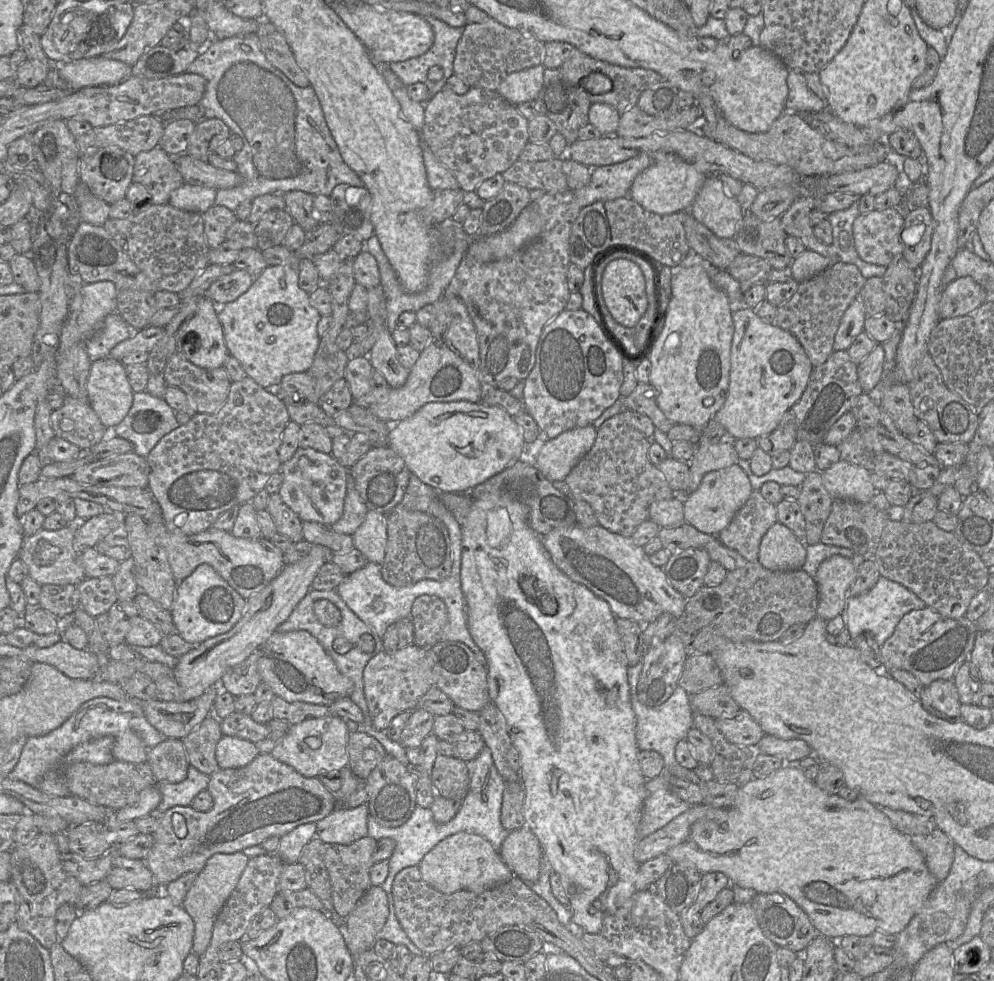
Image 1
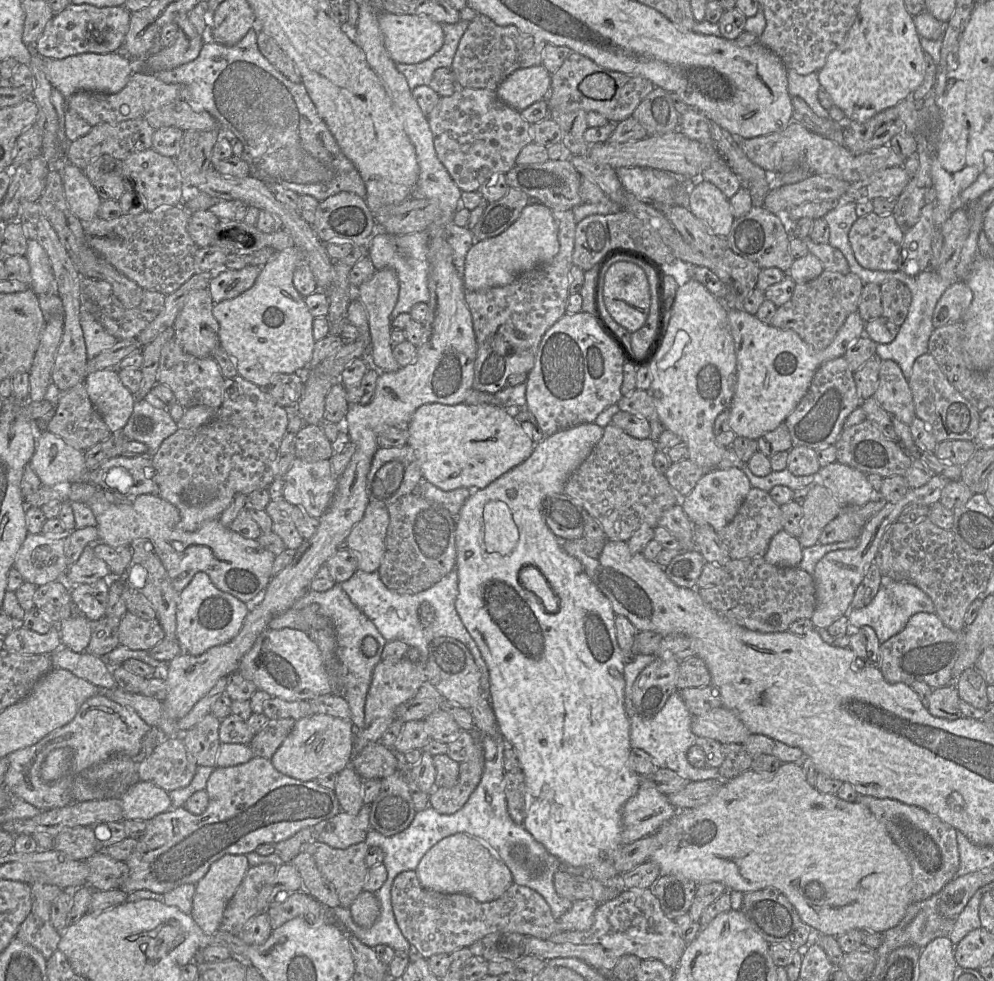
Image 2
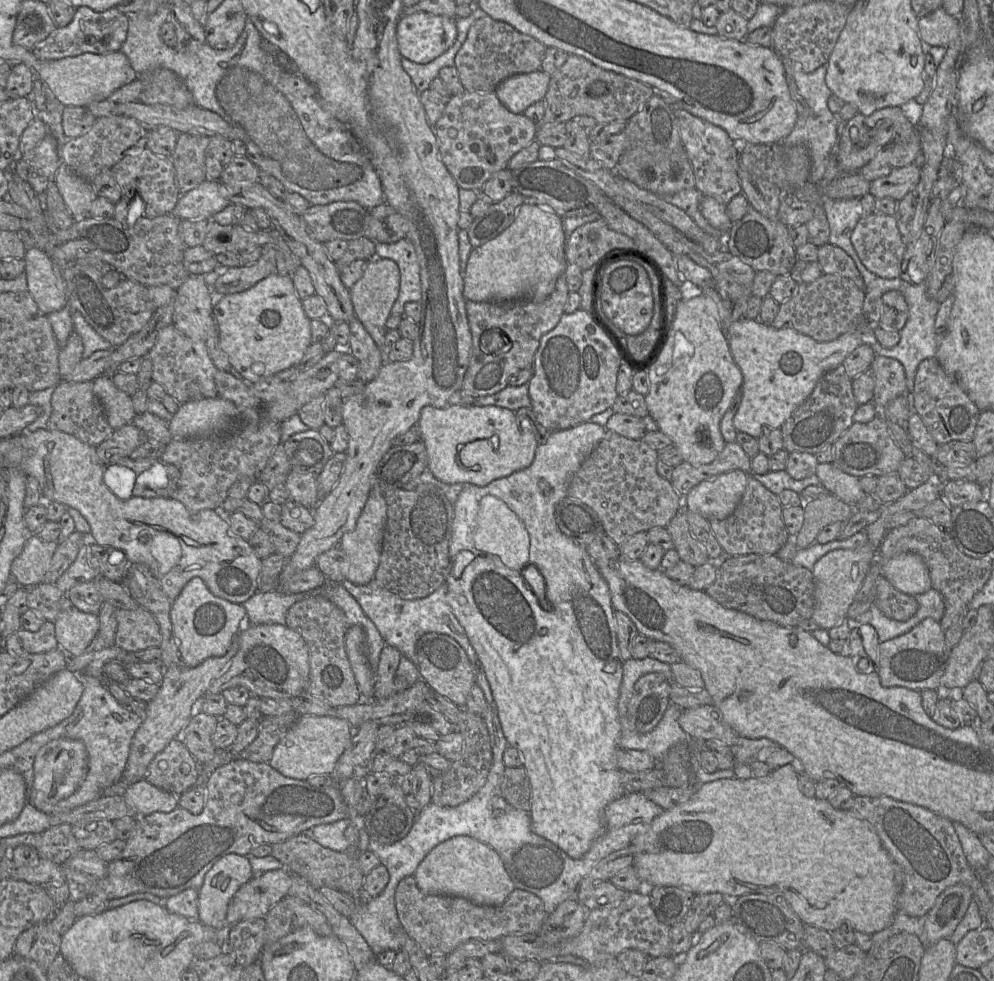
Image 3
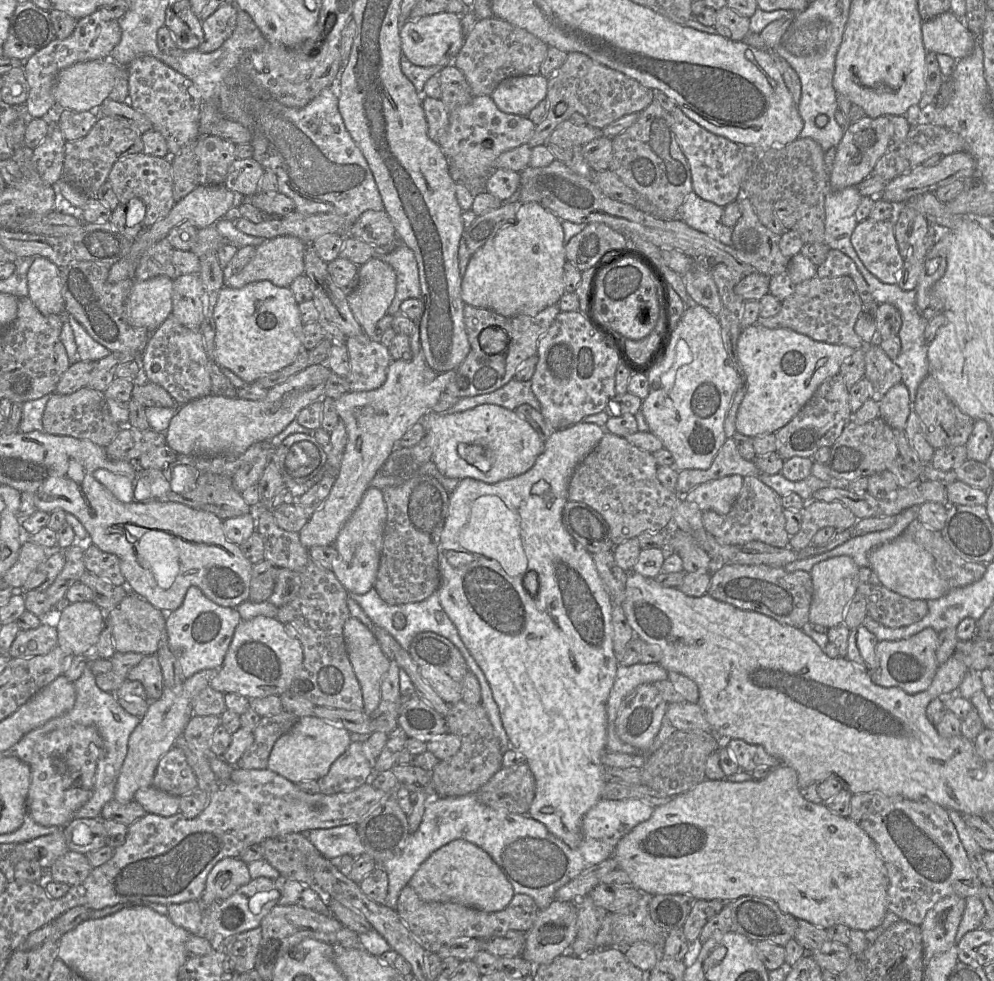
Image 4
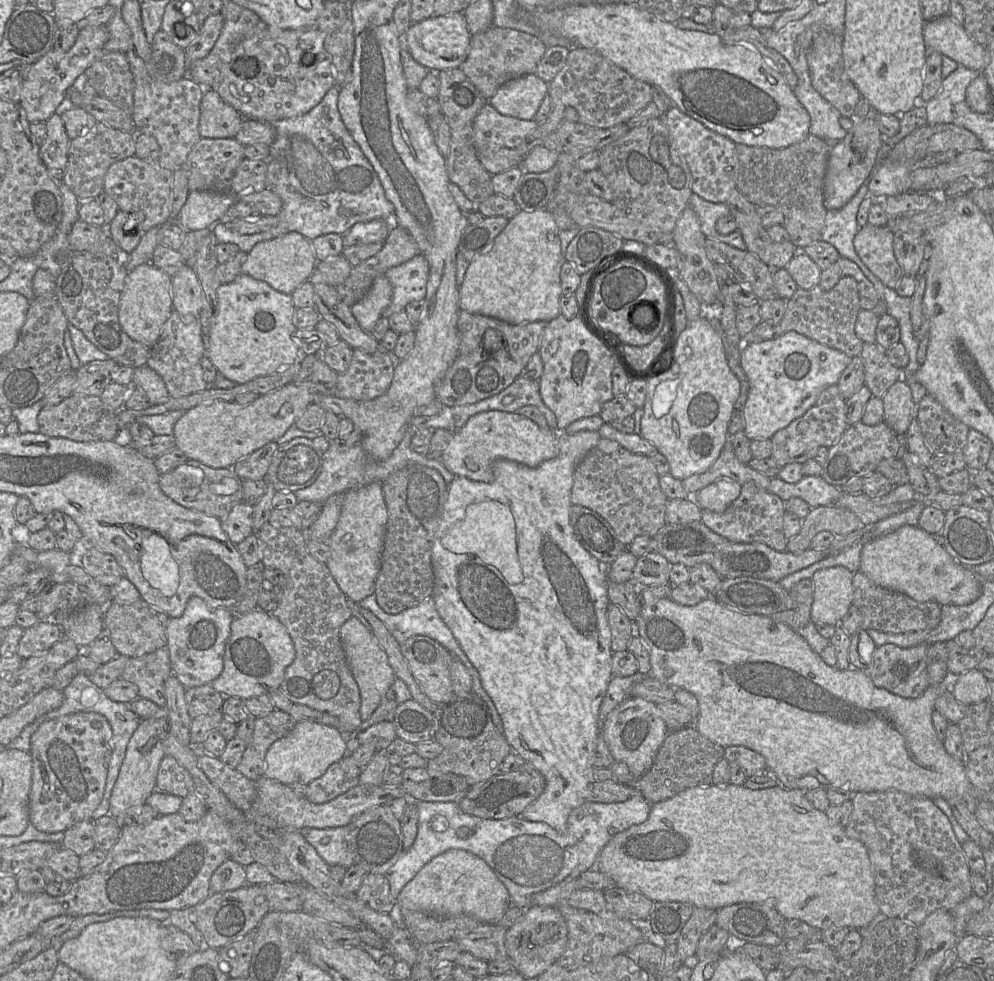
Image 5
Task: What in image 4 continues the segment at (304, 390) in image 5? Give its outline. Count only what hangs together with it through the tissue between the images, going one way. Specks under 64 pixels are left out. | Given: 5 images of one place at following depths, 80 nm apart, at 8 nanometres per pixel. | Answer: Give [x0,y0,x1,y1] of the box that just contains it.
[166,361,332,456]

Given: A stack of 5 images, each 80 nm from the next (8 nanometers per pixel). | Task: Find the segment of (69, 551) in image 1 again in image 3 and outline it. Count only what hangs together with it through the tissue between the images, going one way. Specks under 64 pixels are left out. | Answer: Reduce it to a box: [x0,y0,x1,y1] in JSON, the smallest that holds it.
[10,533,58,589]

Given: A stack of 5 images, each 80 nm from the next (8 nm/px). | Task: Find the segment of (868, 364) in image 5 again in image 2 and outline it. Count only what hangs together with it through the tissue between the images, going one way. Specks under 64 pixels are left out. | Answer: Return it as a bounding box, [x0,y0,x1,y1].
[874,360,916,426]

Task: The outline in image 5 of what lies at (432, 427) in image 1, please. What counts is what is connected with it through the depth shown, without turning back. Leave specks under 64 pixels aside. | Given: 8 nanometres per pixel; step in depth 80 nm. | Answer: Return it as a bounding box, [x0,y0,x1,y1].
[440,412,564,482]

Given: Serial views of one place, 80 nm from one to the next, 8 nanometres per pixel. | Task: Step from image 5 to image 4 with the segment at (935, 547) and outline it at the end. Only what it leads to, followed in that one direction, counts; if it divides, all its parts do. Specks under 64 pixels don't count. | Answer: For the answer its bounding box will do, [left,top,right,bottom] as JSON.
[869,534,951,599]

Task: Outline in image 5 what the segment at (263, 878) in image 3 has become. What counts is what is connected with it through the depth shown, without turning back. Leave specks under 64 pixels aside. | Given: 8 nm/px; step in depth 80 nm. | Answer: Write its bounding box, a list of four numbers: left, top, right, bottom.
[194,884,269,949]

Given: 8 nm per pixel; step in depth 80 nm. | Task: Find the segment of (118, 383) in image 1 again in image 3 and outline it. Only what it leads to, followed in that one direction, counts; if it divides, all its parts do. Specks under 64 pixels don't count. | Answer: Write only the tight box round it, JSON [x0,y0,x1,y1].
[93,374,136,430]

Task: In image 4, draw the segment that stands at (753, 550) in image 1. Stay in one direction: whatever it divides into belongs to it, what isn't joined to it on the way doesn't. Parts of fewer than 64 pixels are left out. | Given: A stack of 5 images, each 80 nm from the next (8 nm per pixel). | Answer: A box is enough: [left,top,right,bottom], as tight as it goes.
[702,477,790,548]

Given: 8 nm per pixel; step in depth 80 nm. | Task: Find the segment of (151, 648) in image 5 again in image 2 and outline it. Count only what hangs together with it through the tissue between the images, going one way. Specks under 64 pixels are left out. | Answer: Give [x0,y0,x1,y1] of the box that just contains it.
[118,611,165,651]

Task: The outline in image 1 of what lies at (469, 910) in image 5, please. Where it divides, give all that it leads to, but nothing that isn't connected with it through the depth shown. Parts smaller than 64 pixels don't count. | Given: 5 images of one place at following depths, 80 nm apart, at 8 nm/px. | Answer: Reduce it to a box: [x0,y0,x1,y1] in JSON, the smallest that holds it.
[418,832,514,894]

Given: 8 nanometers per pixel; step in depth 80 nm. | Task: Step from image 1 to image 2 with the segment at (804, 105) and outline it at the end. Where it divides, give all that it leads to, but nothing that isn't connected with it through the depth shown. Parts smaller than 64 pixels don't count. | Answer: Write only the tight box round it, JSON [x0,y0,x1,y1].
[787,69,830,118]

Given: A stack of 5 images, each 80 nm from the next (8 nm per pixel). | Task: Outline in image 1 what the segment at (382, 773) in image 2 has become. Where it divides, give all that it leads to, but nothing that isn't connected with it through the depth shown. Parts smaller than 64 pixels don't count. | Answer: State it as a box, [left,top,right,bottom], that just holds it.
[348,732,387,780]

